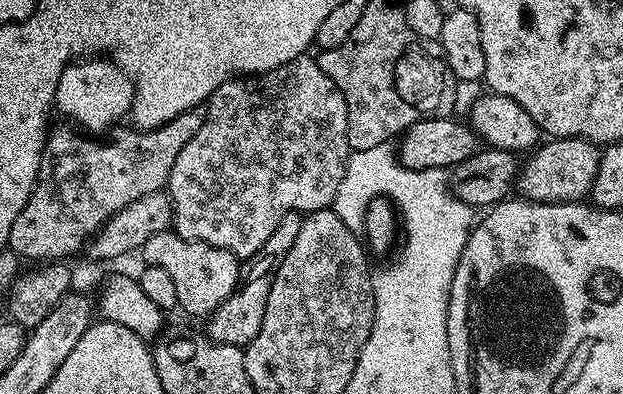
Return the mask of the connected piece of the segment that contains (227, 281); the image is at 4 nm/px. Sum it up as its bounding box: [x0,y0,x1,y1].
[140,231,240,318]

